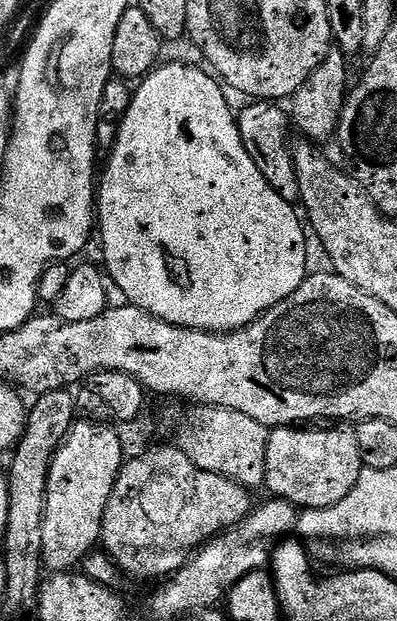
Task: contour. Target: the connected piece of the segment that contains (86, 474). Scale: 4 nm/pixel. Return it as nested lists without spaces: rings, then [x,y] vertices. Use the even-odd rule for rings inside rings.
[[[74,422],[73,428],[62,441],[60,449],[55,453],[49,470],[47,481],[47,497],[45,498],[45,516],[43,517],[43,557],[42,564],[50,567],[50,572],[65,573],[80,564],[101,541],[101,520],[107,509],[107,501],[111,497],[111,489],[115,489],[115,481],[126,462],[127,454],[121,448],[121,439],[109,427],[101,423]]]

